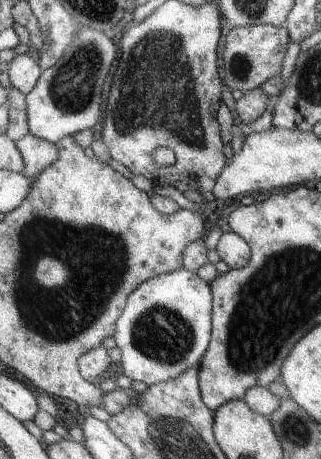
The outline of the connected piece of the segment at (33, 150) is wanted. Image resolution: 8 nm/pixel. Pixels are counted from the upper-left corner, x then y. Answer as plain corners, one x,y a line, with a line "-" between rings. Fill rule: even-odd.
31,133
25,135
17,145
23,151
23,157
25,157
25,163
27,163
23,173
29,175
29,177
39,177
51,165
55,165
61,157
59,145
55,145
53,141
41,139
37,135
31,135

